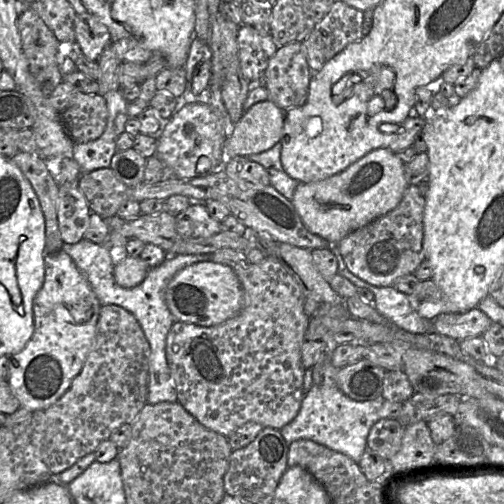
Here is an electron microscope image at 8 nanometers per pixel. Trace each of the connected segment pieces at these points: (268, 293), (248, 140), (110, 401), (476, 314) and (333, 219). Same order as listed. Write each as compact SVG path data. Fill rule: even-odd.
M266 256L266 258L258 264L252 264L246 260L245 262L236 264L232 268L244 291L244 303L240 313L220 325L211 327L175 321L166 339L166 358L176 385L177 401L202 425L227 438L247 422L258 422L263 428L271 427L280 430L298 415L304 398L303 384L306 370L301 361L301 347L309 324L309 316L304 312L306 297L292 274L277 257Z
M268 99L251 106L225 140L223 161L236 156L248 157L273 147L282 140L284 118L285 112Z
M102 305L100 308L94 343L89 350L89 353L85 359L84 365L80 373L72 380L70 387L61 395L61 397L56 402L54 402L47 408L36 410L33 412L32 432L30 435L30 441L34 445L35 449L38 451L38 456L48 466L49 470L53 475L59 475L61 472L71 467L77 460L79 460L83 456L91 452L95 452L100 443L104 440L109 439L112 433L117 430L121 425L131 424L134 421L140 410L147 403L149 357L150 345L137 319L129 311L118 305Z
M479 308L464 313L441 314L433 320L433 331L457 341L482 336L491 319Z
M378 148L338 174L317 182L299 183L291 201L311 233L338 244L349 233L397 207L408 186L405 163L389 148Z

